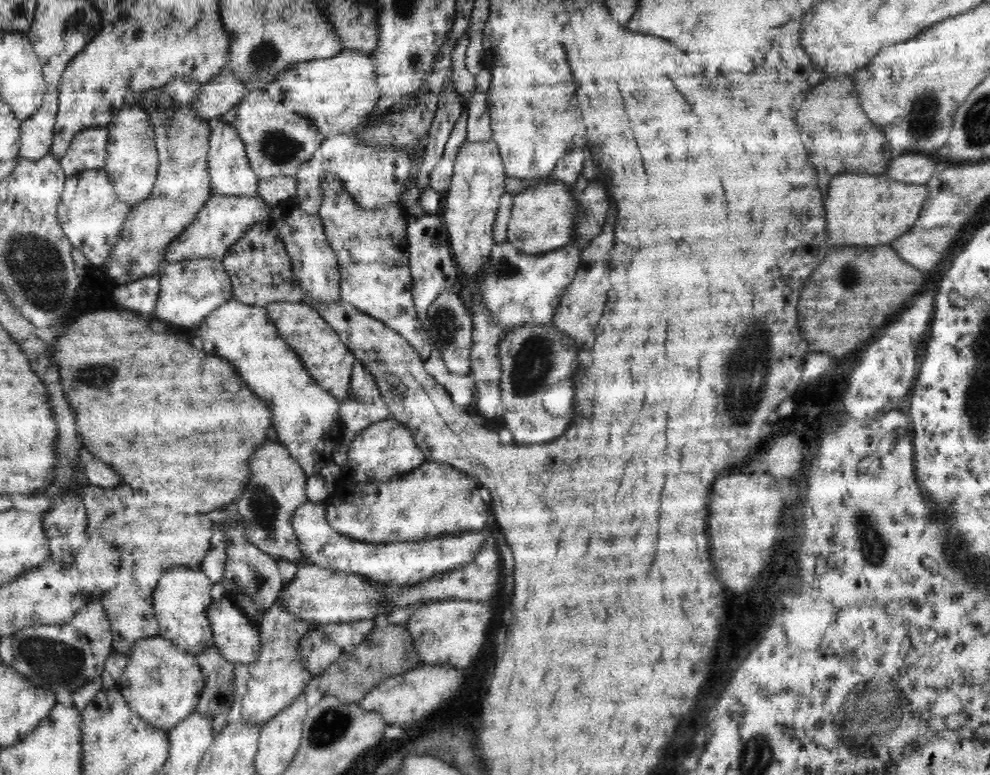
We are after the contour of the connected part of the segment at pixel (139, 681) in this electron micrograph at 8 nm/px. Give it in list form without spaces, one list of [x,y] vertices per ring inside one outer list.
[[[158,634],[136,641],[127,657],[118,689],[132,711],[145,722],[169,732],[197,712],[204,690],[204,675],[196,661],[196,655],[180,650]]]

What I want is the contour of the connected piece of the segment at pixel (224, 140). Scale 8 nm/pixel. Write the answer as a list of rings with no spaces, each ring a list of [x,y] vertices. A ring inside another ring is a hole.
[[[219,118],[211,123],[211,135],[209,138],[208,173],[210,173],[210,194],[226,196],[259,196],[259,178],[252,170],[248,155],[244,148],[244,141],[236,132],[236,127]]]

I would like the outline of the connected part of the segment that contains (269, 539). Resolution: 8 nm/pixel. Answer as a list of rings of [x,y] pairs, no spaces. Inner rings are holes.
[[[274,436],[272,442],[266,442],[250,458],[250,466],[252,466],[252,476],[238,502],[247,541],[278,561],[284,559],[298,567],[306,565],[306,557],[302,555],[302,549],[298,546],[296,533],[292,527],[294,512],[308,502],[306,494],[308,477],[304,469]]]

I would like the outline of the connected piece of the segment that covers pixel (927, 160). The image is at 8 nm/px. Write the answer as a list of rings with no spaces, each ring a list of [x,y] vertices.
[[[908,154],[902,158],[894,158],[886,168],[886,174],[892,180],[900,180],[908,184],[926,184],[934,174],[936,164],[936,160],[930,156]]]

